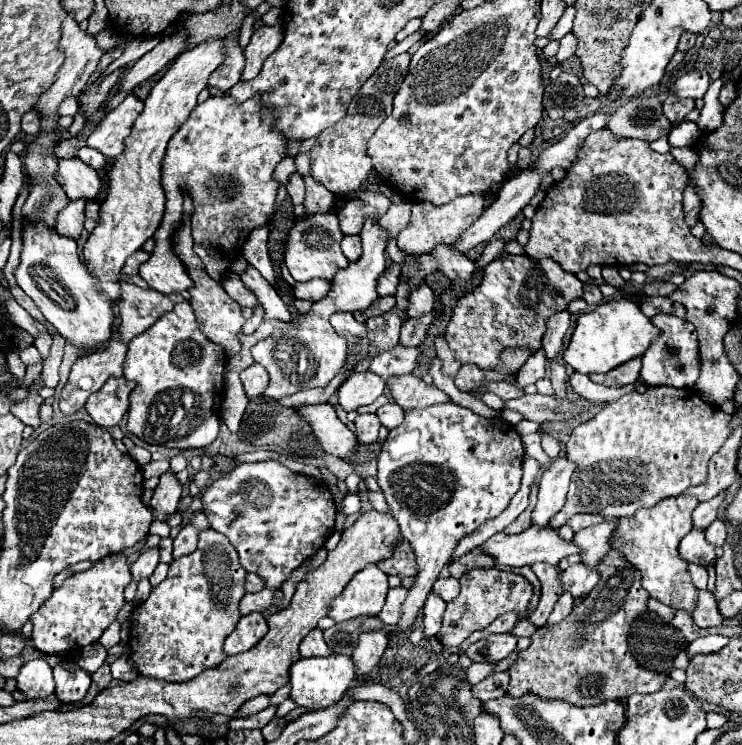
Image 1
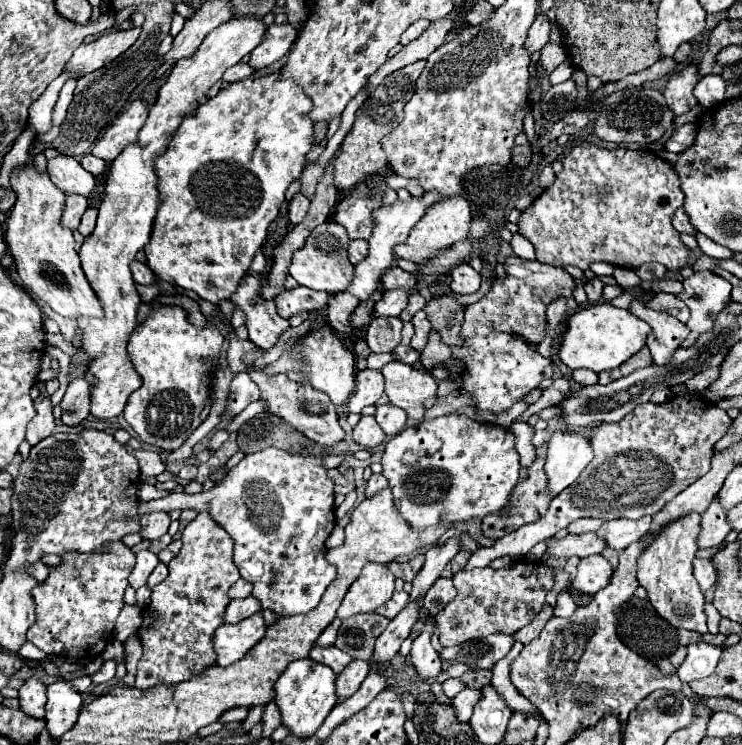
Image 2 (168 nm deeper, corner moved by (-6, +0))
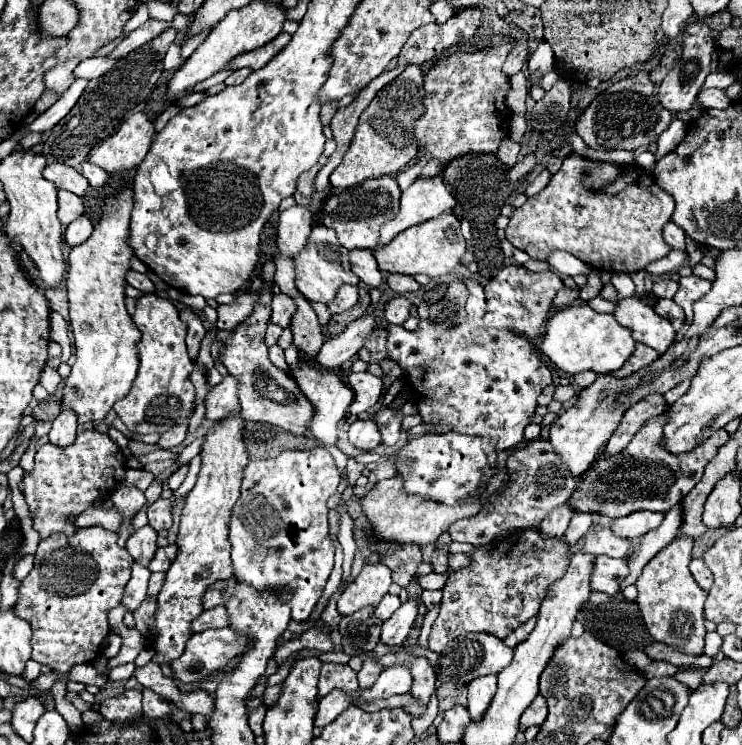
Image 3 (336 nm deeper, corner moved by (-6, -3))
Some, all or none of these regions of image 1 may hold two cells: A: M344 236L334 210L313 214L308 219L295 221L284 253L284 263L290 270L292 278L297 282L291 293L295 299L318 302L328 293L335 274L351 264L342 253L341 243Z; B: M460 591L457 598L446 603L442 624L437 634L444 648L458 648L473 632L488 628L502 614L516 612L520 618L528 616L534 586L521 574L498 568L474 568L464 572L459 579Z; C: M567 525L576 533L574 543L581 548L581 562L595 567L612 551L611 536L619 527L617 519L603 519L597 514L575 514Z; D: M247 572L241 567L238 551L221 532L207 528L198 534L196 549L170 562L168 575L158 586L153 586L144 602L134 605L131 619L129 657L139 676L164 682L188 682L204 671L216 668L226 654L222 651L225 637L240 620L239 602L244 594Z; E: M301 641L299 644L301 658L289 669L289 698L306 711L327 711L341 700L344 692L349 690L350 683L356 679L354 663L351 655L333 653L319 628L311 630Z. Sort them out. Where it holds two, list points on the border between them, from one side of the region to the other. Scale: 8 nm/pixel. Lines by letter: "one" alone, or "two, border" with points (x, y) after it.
A: two, border (330, 281), (313, 278), (297, 283)
B: one
C: two, border (603, 520), (589, 526), (575, 532)
D: one
E: two, border (333, 653), (327, 656), (301, 657)

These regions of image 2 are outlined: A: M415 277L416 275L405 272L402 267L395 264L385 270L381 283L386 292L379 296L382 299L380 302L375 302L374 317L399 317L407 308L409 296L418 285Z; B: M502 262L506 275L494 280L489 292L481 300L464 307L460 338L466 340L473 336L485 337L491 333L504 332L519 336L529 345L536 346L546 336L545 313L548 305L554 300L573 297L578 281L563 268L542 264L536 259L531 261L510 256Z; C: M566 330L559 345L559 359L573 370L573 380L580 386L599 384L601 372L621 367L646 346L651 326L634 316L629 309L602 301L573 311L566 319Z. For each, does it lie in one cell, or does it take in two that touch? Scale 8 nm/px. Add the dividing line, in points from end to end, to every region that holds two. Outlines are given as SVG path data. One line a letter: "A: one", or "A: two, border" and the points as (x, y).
A: two, border (413, 290), (403, 287), (386, 291)
B: one
C: two, border (573, 370), (576, 368), (587, 368), (592, 369), (598, 375)

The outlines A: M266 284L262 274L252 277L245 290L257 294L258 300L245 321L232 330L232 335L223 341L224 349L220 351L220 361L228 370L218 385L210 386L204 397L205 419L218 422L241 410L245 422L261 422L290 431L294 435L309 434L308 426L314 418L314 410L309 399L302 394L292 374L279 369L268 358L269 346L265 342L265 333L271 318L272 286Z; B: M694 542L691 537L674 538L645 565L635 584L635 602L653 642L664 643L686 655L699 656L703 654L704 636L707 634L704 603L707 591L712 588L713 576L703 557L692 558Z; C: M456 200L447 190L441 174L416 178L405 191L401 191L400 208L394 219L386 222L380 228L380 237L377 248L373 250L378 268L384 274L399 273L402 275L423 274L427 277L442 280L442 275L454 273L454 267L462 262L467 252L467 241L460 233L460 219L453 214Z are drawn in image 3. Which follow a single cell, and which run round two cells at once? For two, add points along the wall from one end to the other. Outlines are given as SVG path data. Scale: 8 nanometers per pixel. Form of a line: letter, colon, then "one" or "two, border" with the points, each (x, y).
A: two, border (229, 375), (237, 382), (238, 405), (240, 408)
B: two, border (693, 558), (688, 563), (691, 576), (706, 591)
C: two, border (452, 212), (441, 212), (424, 222), (405, 228), (388, 243), (377, 247)

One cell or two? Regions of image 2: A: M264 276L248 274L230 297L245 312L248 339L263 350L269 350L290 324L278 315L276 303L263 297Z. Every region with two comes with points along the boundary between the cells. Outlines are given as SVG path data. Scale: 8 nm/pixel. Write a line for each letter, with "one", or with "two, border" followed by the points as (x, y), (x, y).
A: one

